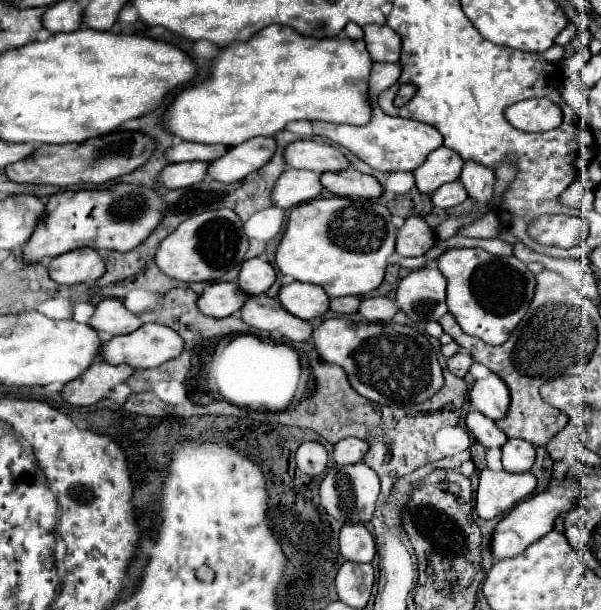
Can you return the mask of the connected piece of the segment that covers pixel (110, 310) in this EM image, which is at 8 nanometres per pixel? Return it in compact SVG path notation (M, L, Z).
M104 298L96 304L96 310L88 322L94 330L108 336L128 334L142 326L140 318L124 308L124 304L116 298Z

